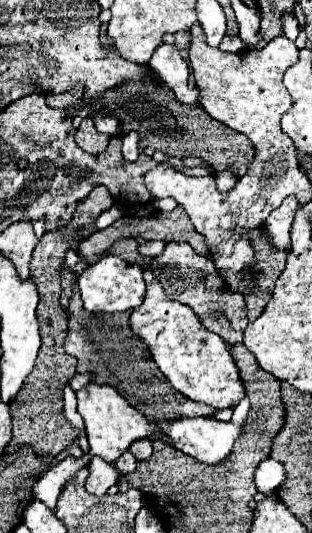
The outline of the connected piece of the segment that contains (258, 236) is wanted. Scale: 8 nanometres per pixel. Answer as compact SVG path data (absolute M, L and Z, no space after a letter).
M262 227L250 231L250 235L252 235L252 245L254 245L258 263L254 267L256 289L252 295L246 297L246 309L248 309L248 319L256 321L272 297L274 281L280 277L282 269L286 267L286 253L276 251L270 245Z

